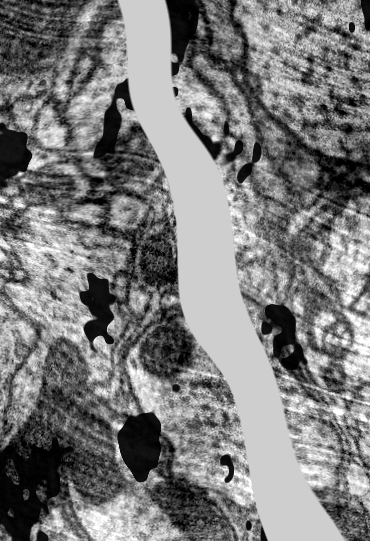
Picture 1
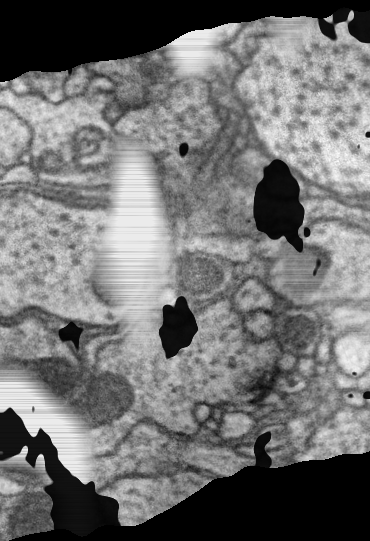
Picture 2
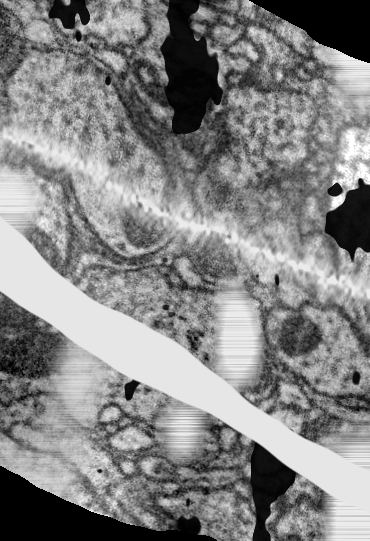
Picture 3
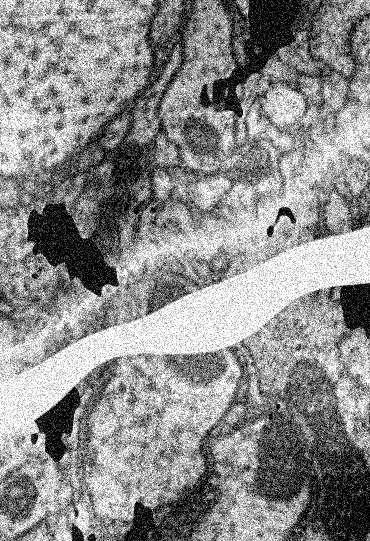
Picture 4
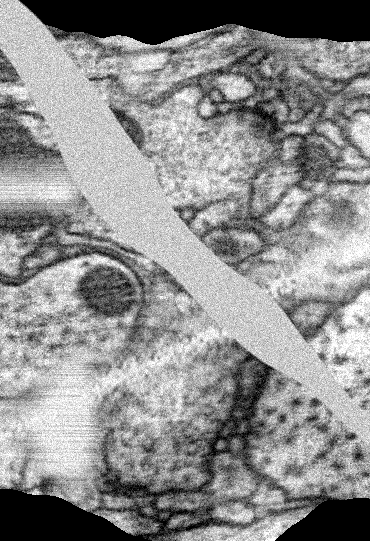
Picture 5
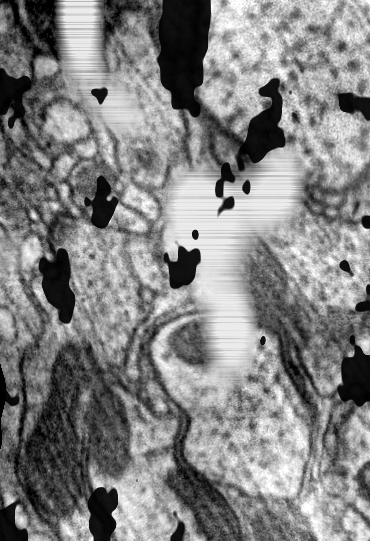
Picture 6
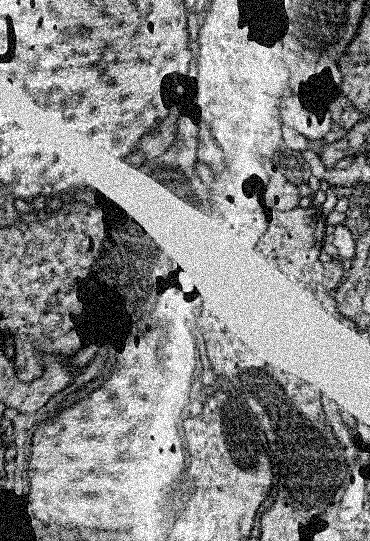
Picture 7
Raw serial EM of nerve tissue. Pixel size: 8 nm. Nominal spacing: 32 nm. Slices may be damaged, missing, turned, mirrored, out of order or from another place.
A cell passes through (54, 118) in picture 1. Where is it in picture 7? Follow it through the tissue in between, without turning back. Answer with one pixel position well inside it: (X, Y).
(294, 141)

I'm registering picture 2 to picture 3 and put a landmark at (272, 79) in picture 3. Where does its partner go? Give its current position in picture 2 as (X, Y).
(142, 91)

